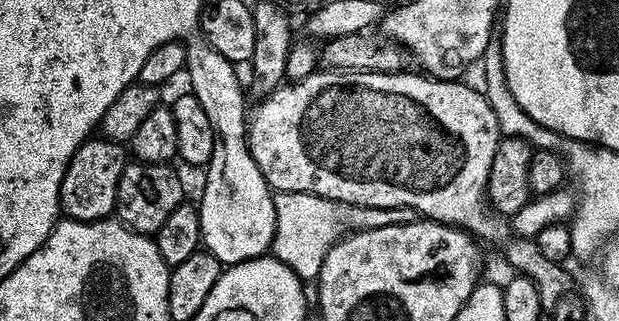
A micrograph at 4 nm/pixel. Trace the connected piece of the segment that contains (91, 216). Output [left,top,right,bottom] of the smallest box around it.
[61,138,127,220]

